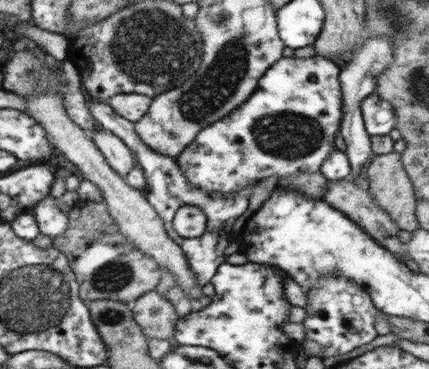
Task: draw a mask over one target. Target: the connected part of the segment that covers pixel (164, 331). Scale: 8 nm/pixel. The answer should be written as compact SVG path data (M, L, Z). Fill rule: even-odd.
M158 290L143 293L131 303L134 320L140 324L146 339L158 338L172 341L174 326L181 317L166 296Z

